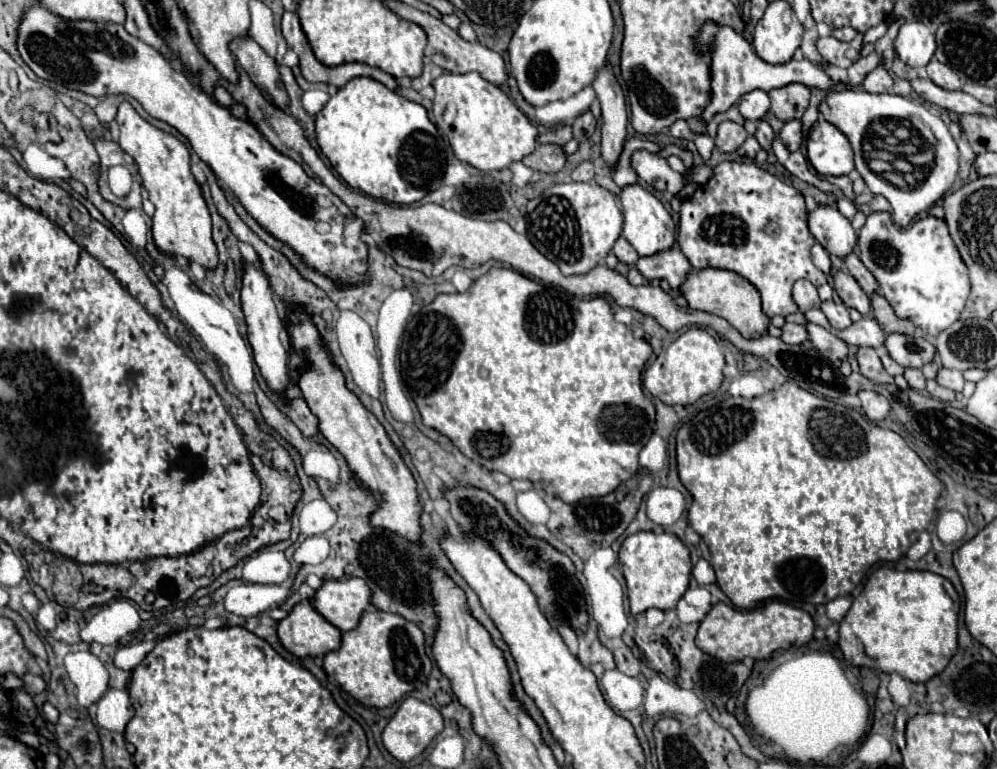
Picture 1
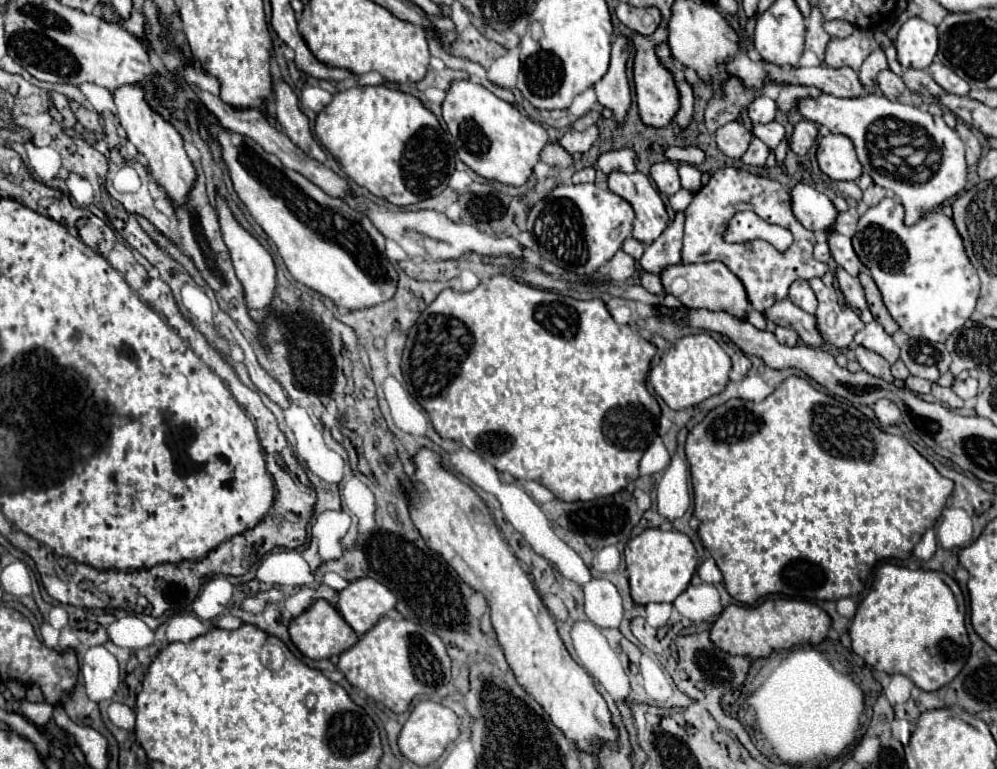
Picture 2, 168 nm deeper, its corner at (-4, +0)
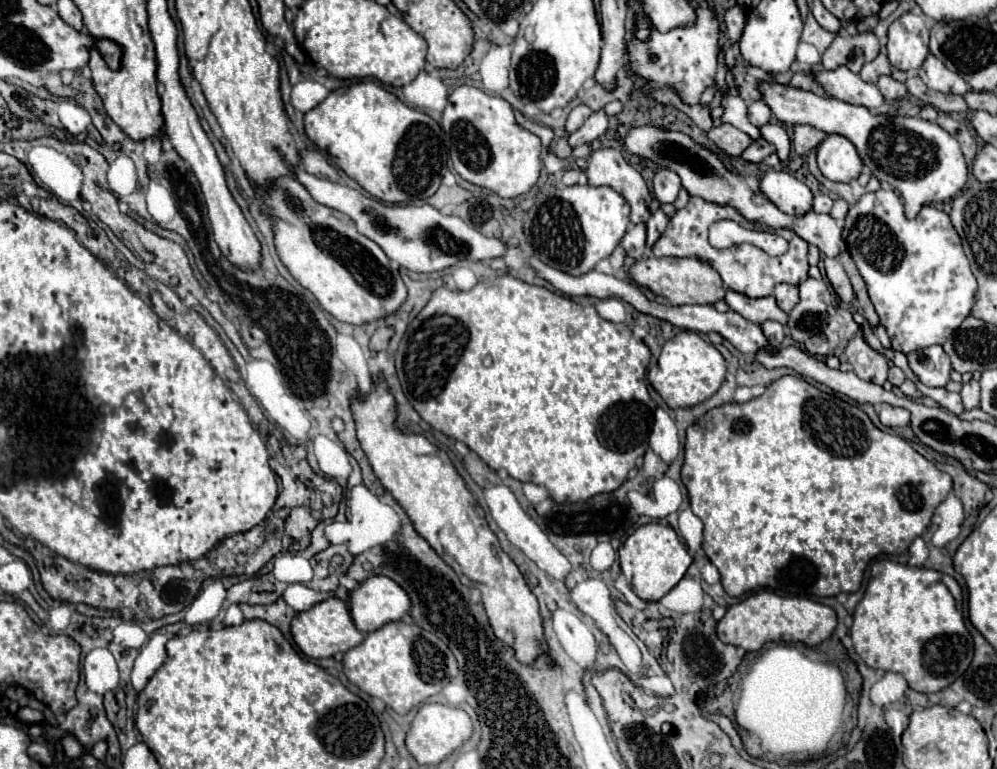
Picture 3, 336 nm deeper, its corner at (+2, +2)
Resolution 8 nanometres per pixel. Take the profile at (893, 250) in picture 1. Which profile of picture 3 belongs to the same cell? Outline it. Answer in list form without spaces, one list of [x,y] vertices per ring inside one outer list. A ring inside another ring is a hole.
[[[894,190],[870,192],[850,208],[844,242],[866,280],[880,324],[888,326],[894,350],[908,354],[922,346],[944,344],[970,314],[976,278],[946,212],[924,206],[916,220],[908,220]]]

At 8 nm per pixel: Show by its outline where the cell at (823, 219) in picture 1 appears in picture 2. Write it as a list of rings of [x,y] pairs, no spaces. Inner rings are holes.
[[[804,182],[790,188],[790,204],[796,220],[808,230],[828,232],[838,216],[838,210],[828,196]]]

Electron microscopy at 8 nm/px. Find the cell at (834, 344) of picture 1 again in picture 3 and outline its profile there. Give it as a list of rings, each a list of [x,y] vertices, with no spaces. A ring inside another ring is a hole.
[[[726,290],[724,302],[730,306],[730,310],[742,314],[746,320],[750,320],[754,324],[762,324],[766,320],[776,320],[784,326],[788,324],[788,314],[782,308],[778,308],[774,296],[752,300],[752,298],[746,298],[744,294]]]

